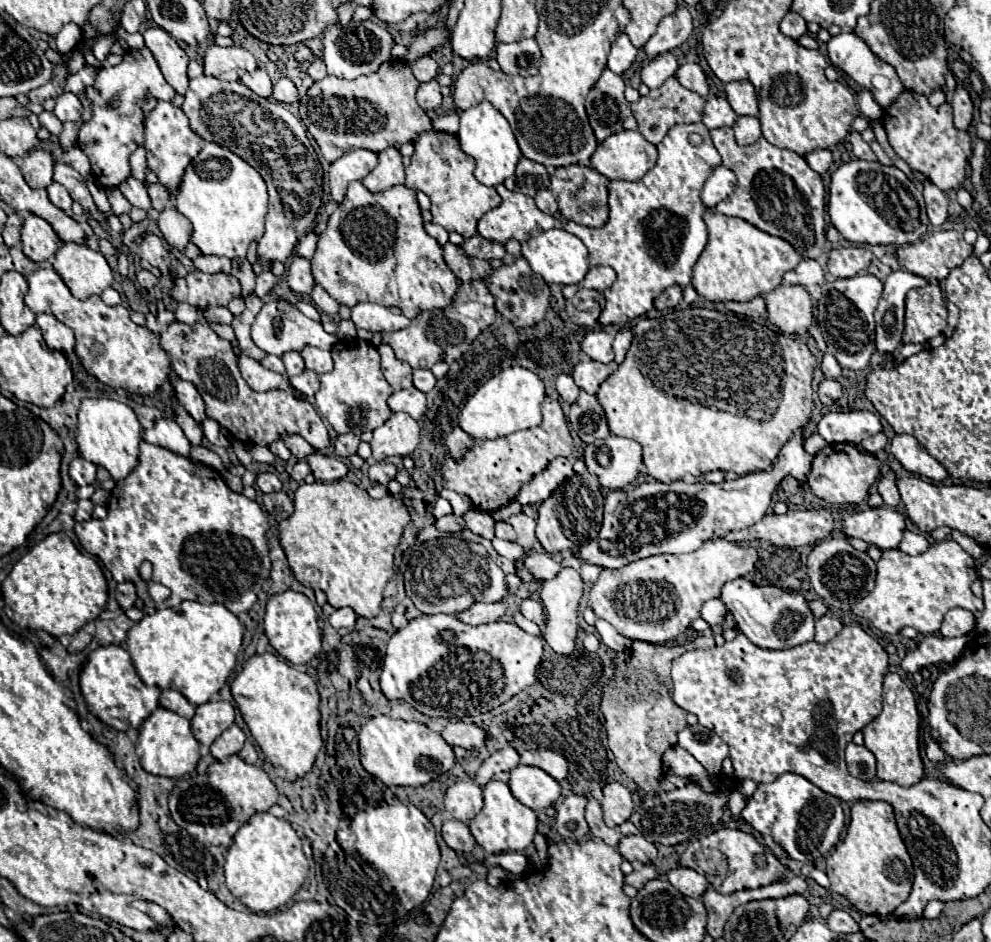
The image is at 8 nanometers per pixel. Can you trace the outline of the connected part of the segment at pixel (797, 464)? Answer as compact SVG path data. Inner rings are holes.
M799 430L783 446L781 462L771 472L751 472L719 484L687 484L677 480L669 484L643 482L629 490L613 490L605 498L605 518L599 536L575 554L603 568L621 568L647 556L693 552L707 540L723 538L733 530L743 530L759 522L771 504L777 484L785 476L797 476L799 482L805 482L811 462L813 456L803 450L803 430Z

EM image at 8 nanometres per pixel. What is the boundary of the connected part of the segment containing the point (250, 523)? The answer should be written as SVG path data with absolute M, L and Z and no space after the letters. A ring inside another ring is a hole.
M143 440L139 466L127 478L117 482L107 502L107 512L107 518L101 522L89 520L75 524L75 534L81 546L89 554L97 556L117 582L133 582L137 586L137 596L147 606L161 610L177 606L183 600L197 600L201 604L219 602L227 606L233 614L239 614L247 612L257 602L257 592L271 572L269 548L265 538L269 530L269 520L255 500L233 492L217 470L199 468L189 458ZM145 560L153 566L151 582L159 582L171 590L171 596L161 604L155 604L151 600L149 582L139 576L139 568Z

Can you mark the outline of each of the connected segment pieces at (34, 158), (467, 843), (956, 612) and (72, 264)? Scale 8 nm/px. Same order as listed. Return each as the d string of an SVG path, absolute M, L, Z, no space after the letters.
M33 150L23 158L21 174L31 188L47 188L53 182L53 158L45 150Z
M445 820L441 836L449 848L455 852L471 852L475 846L475 840L471 838L469 826L459 820Z
M953 608L945 614L943 624L939 628L943 638L953 638L953 636L965 636L973 628L973 612L963 610L963 608Z
M65 242L57 250L53 268L63 278L71 294L79 300L89 298L91 294L101 294L113 282L105 256L75 242Z

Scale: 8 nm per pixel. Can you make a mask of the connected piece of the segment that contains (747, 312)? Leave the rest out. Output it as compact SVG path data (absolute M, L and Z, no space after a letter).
M761 296L749 300L749 302L725 302L725 306L735 312L735 314L743 314L747 318L767 318L767 310L765 310L765 300Z

